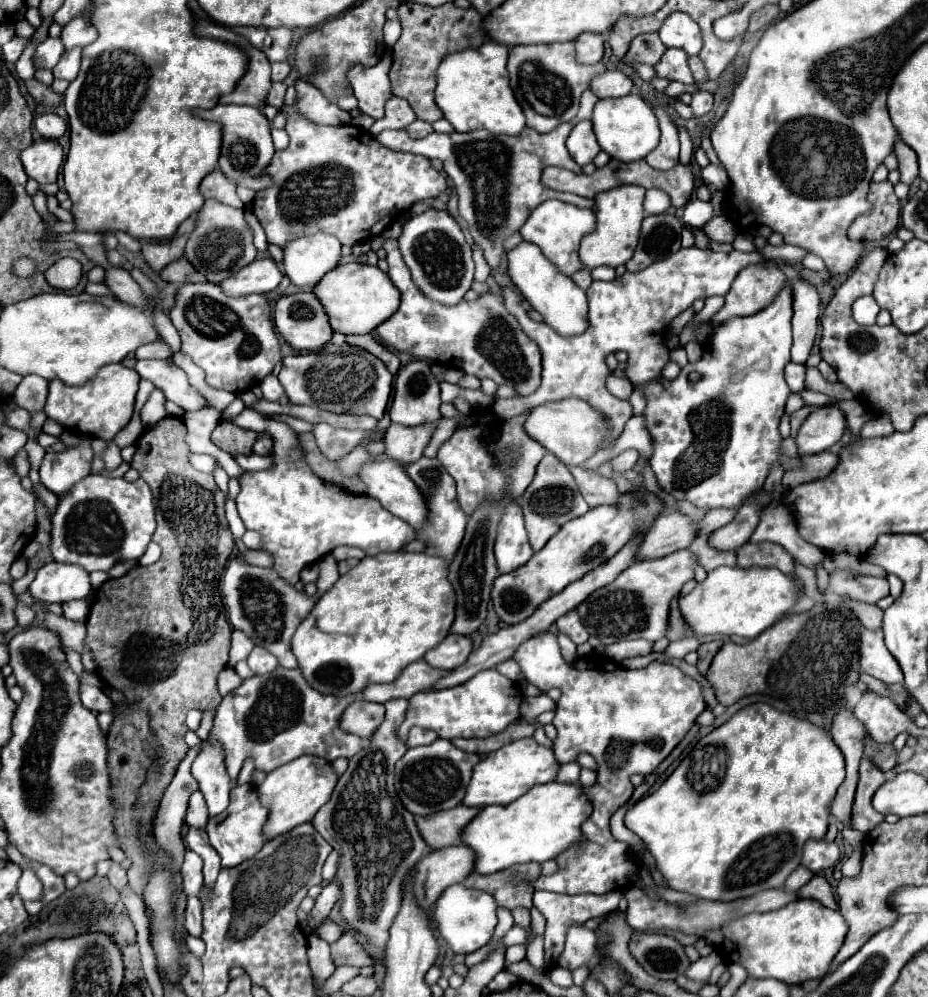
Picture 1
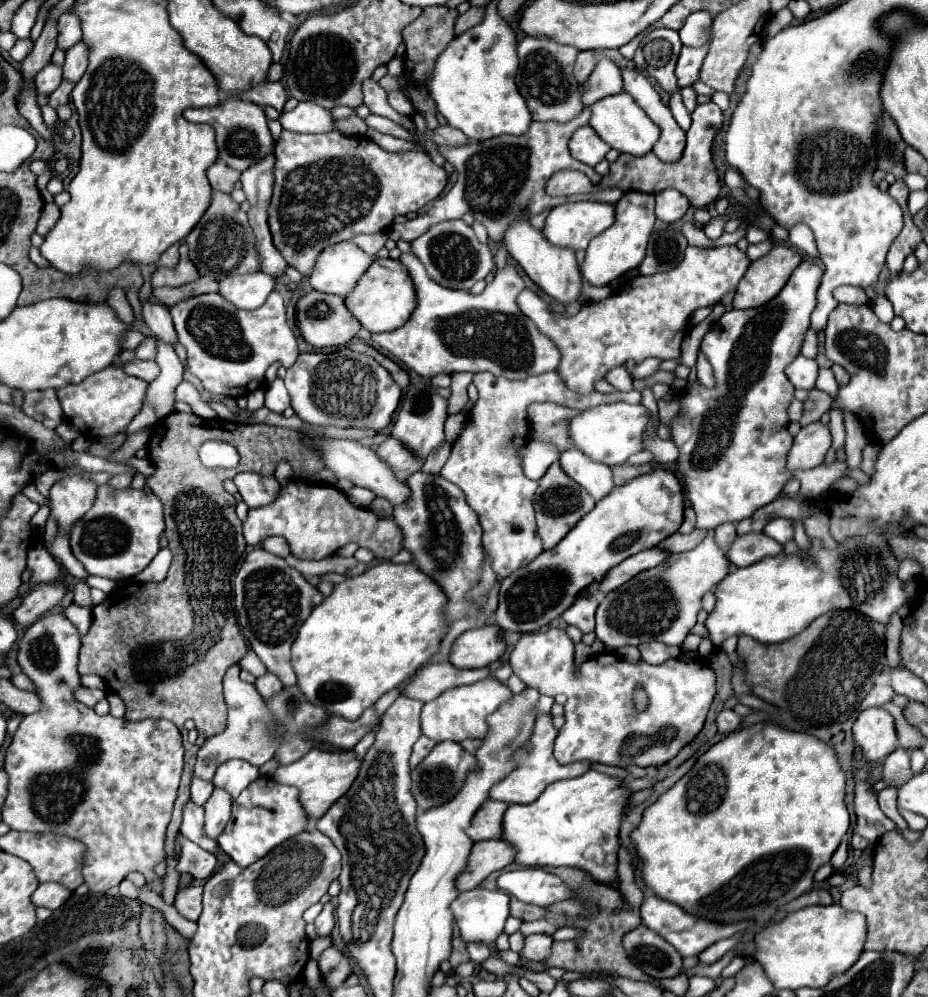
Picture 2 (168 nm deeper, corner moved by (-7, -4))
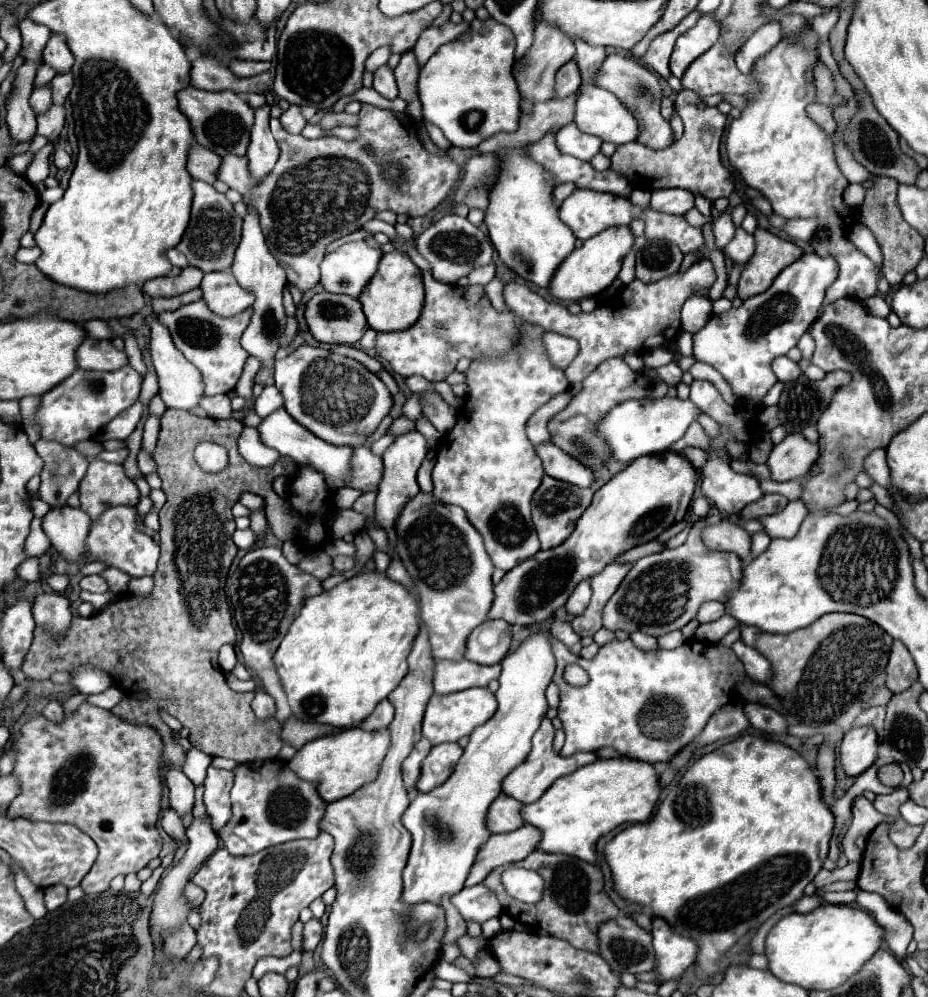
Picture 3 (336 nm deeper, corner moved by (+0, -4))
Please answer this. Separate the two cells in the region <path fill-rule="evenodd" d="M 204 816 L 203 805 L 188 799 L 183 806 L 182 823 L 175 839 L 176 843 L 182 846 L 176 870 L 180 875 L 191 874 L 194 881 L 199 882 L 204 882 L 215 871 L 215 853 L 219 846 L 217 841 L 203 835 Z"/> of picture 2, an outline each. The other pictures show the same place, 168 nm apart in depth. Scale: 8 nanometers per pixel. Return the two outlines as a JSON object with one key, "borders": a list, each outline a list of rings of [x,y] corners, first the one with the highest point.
{"borders":[[[[188,799],[183,806],[179,834],[182,834],[182,836],[189,840],[193,840],[195,844],[198,844],[201,848],[205,848],[208,852],[216,853],[219,846],[217,841],[207,839],[206,835],[203,835],[204,816],[205,810],[203,805],[196,804],[192,799]]],[[[179,833],[175,841],[182,846],[182,852],[176,865],[178,873],[180,875],[191,874],[194,881],[204,882],[208,879],[217,866],[215,853],[208,852],[205,848],[195,844],[193,840],[189,840]]]]}

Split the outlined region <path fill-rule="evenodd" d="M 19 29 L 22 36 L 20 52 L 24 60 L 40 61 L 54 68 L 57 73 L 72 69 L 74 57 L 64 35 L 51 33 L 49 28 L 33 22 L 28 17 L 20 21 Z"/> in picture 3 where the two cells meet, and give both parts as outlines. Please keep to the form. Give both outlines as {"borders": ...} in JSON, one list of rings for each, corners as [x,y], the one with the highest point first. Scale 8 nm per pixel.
{"borders":[[[[26,17],[20,21],[19,29],[22,36],[22,49],[20,52],[24,60],[42,61],[42,52],[50,38],[51,30],[37,24]]],[[[53,32],[42,52],[42,63],[51,66],[57,73],[70,71],[73,67],[74,57],[67,46],[64,35]]]]}

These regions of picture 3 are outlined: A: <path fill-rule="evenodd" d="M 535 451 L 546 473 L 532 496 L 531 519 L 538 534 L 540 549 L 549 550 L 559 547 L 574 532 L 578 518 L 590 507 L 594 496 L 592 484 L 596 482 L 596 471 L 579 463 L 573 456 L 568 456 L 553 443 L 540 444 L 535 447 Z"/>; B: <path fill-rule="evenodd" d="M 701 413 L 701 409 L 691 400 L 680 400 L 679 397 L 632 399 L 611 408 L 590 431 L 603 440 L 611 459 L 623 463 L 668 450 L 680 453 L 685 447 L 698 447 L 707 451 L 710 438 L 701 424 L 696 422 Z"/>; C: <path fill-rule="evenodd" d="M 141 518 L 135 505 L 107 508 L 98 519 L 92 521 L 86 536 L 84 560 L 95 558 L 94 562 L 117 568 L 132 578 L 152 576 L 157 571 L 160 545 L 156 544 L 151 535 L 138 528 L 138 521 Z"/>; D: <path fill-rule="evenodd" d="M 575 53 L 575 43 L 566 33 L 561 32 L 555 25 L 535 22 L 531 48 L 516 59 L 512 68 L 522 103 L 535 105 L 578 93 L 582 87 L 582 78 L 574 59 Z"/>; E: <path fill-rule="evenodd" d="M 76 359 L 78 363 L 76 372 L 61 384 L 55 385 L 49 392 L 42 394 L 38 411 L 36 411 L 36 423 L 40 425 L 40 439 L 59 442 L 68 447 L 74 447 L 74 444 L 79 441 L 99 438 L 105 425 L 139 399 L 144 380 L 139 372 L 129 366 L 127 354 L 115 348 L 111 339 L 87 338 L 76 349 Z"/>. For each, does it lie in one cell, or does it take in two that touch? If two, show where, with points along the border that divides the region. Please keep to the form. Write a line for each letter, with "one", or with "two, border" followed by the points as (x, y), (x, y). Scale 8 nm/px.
A: two, border (545, 473), (576, 486), (591, 487)
B: two, border (695, 422), (692, 422), (686, 428), (684, 434), (669, 449)
C: one
D: two, border (573, 59), (567, 61), (555, 74), (555, 98)
E: two, border (128, 365), (114, 371), (91, 370), (78, 367)

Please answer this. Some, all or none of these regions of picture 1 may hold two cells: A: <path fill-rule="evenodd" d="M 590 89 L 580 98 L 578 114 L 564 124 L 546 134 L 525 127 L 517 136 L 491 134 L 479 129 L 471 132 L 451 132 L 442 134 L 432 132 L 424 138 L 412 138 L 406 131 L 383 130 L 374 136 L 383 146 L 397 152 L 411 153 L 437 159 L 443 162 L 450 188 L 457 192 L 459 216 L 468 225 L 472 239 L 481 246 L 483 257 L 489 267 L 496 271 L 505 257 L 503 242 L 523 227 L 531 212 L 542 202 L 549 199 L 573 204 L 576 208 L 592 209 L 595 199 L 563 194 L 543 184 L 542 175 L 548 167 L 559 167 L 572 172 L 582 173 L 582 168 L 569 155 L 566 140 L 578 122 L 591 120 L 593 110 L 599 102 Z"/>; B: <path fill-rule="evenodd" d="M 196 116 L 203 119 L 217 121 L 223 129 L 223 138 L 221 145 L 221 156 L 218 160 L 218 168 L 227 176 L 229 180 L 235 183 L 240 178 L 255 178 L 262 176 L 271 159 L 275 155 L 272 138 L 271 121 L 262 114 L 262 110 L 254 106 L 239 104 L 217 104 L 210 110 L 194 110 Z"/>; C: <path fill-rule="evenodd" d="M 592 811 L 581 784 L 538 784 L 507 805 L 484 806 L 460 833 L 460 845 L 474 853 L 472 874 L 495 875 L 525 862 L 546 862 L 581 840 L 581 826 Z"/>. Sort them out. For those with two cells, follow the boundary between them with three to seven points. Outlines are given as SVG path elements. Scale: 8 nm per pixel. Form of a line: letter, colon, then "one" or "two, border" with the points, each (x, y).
A: one
B: one
C: one

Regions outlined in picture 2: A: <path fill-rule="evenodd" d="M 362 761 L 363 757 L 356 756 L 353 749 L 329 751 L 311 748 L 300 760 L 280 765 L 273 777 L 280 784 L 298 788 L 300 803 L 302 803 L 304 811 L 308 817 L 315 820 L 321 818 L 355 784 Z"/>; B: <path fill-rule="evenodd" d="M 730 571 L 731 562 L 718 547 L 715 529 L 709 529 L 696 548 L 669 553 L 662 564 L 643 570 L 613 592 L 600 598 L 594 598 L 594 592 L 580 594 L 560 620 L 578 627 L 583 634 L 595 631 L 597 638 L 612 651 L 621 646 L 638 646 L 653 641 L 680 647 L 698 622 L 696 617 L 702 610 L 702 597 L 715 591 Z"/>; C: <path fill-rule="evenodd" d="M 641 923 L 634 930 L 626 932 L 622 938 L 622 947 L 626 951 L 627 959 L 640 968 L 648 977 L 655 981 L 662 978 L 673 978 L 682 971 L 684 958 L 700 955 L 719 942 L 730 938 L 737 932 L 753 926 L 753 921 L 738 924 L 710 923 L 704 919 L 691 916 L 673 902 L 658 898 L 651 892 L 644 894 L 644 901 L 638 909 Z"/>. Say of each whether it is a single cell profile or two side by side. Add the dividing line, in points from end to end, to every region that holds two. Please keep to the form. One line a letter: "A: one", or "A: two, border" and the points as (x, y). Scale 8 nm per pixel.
A: one
B: two, border (600, 598), (594, 615), (595, 630)
C: two, border (641, 923), (661, 935), (682, 959)

